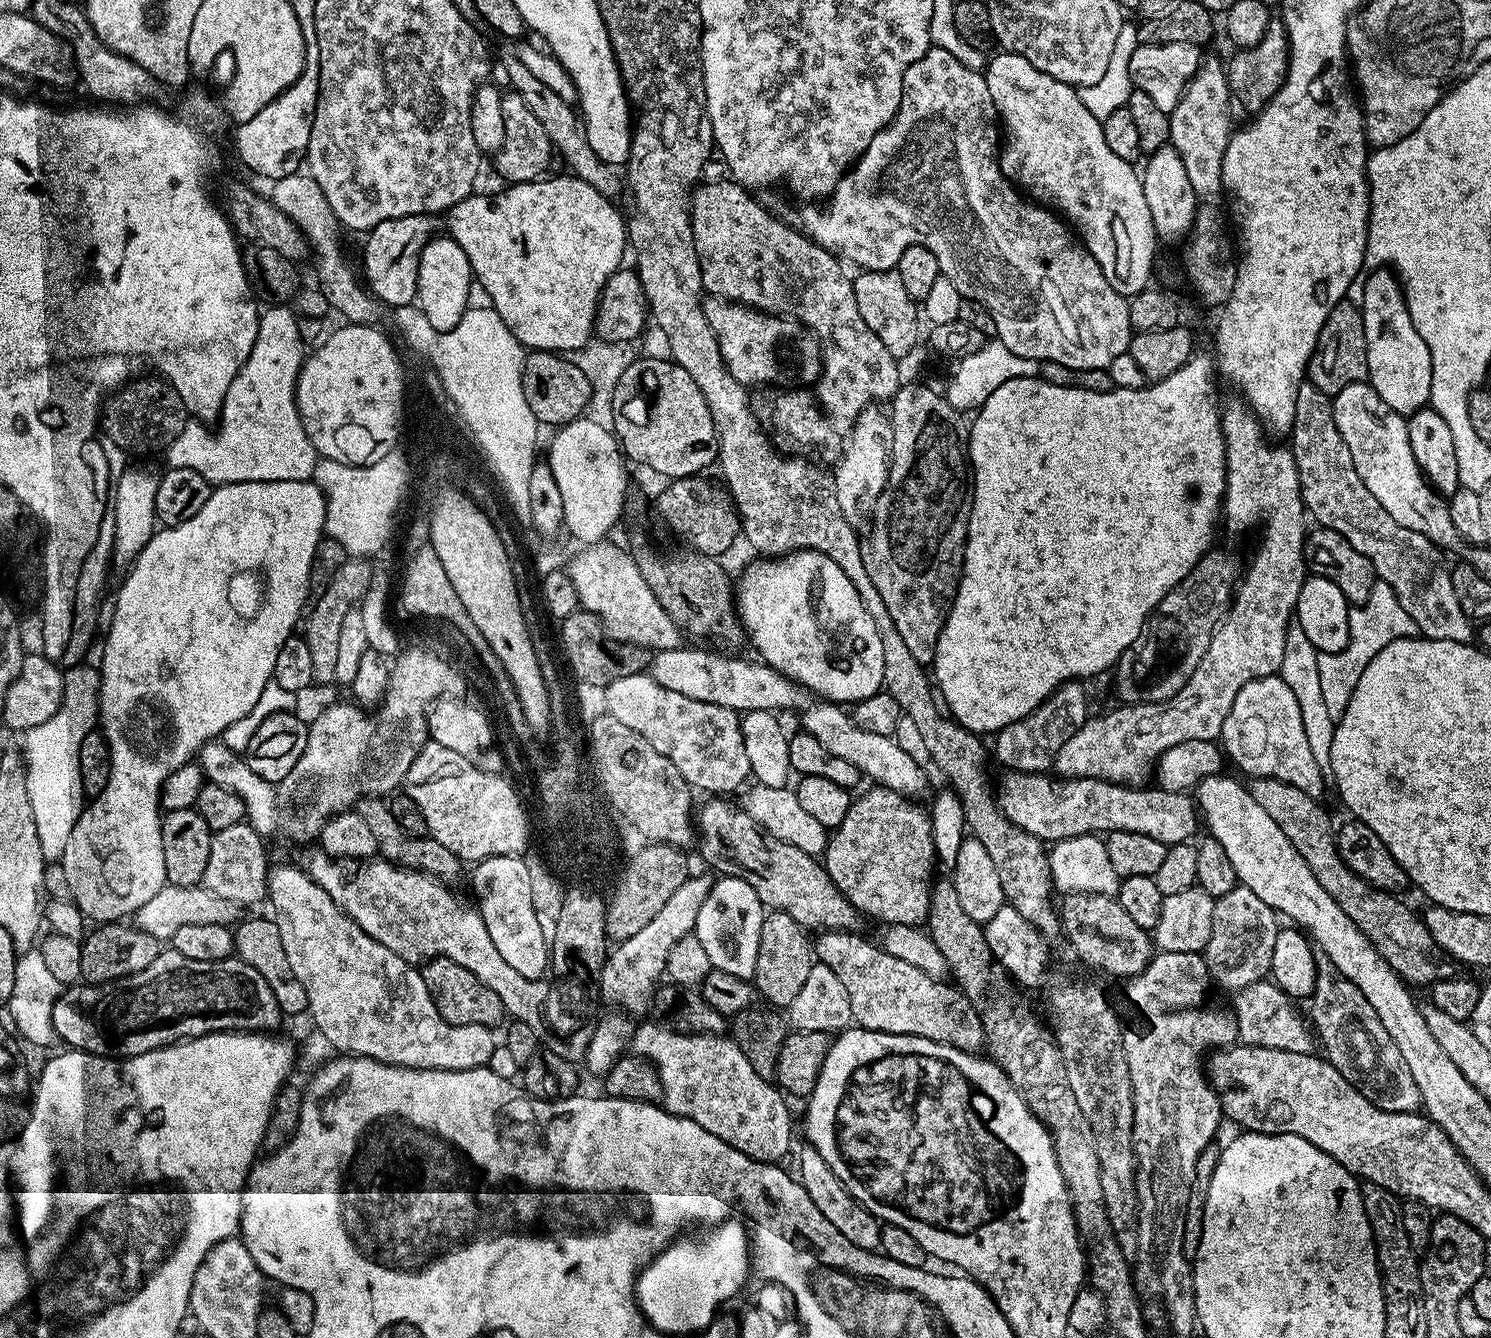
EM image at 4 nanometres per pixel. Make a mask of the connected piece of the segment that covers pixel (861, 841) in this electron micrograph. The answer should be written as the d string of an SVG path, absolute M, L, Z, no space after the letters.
M879 786L869 787L869 792L861 791L855 797L850 806L850 810L846 810L846 818L842 818L842 822L828 837L828 849L824 851L822 863L824 868L830 874L830 878L834 882L834 886L841 894L856 907L857 913L861 917L873 916L876 920L881 920L881 925L901 924L902 926L920 926L927 921L928 911L930 910L930 898L932 897L932 885L934 883L934 875L932 876L932 867L937 867L936 847L932 841L932 818L927 811L919 812L915 808L913 801L909 797L904 796L901 792L895 792L889 788Z

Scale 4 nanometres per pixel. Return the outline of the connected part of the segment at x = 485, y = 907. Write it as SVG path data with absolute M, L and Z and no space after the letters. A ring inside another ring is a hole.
M491 856L479 861L472 872L472 892L476 895L475 907L480 913L486 930L490 930L490 939L502 958L522 978L539 981L540 975L550 968L550 942L543 937L542 927L538 924L531 897L532 872L525 857Z

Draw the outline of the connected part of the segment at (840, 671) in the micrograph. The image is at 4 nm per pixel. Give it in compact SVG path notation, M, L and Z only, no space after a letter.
M794 551L779 558L756 558L741 574L734 588L736 614L747 639L752 640L763 663L788 676L794 683L816 692L821 701L855 706L859 700L881 691L883 682L882 641L873 618L867 613L858 590L838 564L820 552Z

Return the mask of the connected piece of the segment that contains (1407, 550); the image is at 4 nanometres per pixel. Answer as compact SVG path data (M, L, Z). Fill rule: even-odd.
M1310 382L1298 386L1298 402L1294 402L1294 422L1290 433L1292 456L1296 459L1300 475L1300 493L1304 499L1305 509L1316 519L1317 525L1332 528L1358 550L1372 564L1377 577L1384 580L1397 596L1397 601L1407 614L1417 623L1418 633L1425 640L1445 640L1446 642L1462 642L1471 644L1474 640L1474 624L1462 610L1458 602L1458 594L1454 594L1454 582L1449 565L1440 561L1441 549L1431 540L1394 522L1386 510L1382 510L1382 502L1366 490L1362 478L1358 478L1358 470L1354 470L1354 458L1350 458L1350 450L1338 434L1338 426L1334 426L1332 401Z

